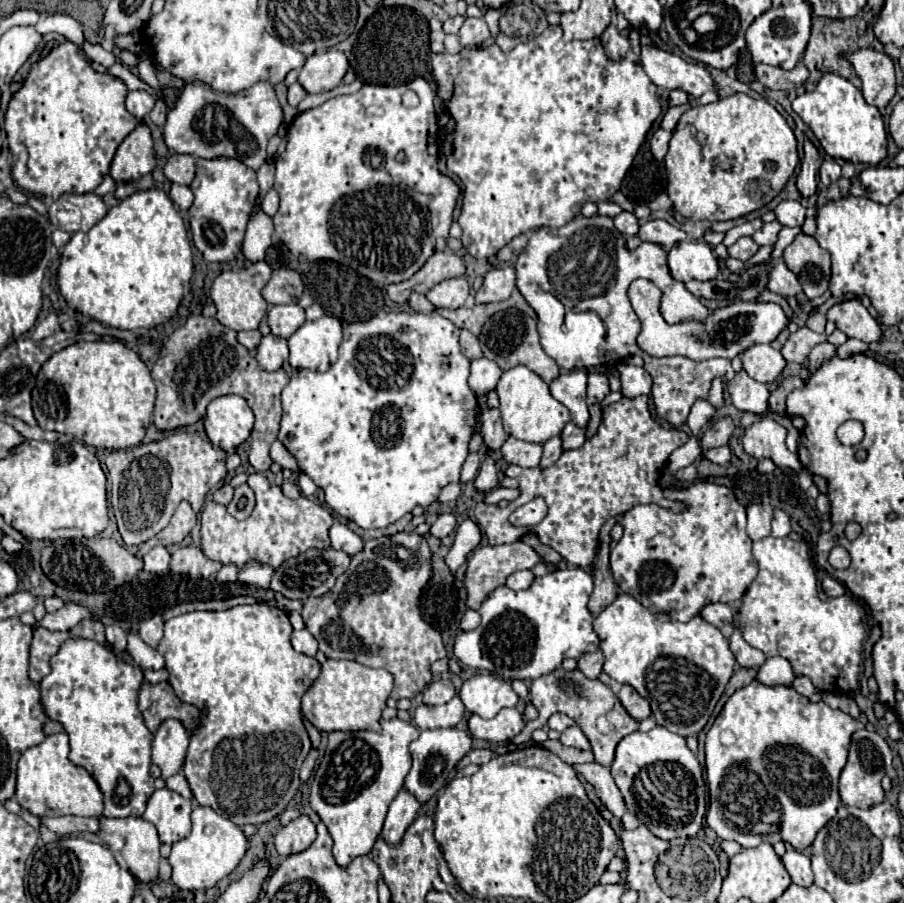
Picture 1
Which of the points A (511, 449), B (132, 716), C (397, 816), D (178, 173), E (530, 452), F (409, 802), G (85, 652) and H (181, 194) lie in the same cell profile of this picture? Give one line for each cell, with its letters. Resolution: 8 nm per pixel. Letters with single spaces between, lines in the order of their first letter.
A E
B G
C F
D
H

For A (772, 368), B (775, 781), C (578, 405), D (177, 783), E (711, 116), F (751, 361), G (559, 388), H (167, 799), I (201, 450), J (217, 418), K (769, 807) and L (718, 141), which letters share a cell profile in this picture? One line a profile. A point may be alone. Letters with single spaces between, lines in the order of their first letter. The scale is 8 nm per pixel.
A F
B K
C G
D
E L
H
I
J

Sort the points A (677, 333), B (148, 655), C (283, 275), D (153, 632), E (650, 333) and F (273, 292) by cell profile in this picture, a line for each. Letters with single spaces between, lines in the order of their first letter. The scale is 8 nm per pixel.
A E
B
C F
D

